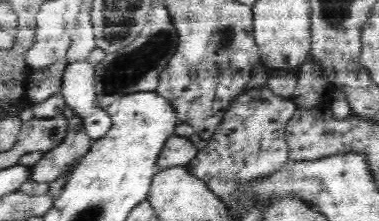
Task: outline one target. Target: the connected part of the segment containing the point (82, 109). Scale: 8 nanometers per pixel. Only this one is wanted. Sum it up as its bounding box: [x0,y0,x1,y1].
[60,60,111,140]

